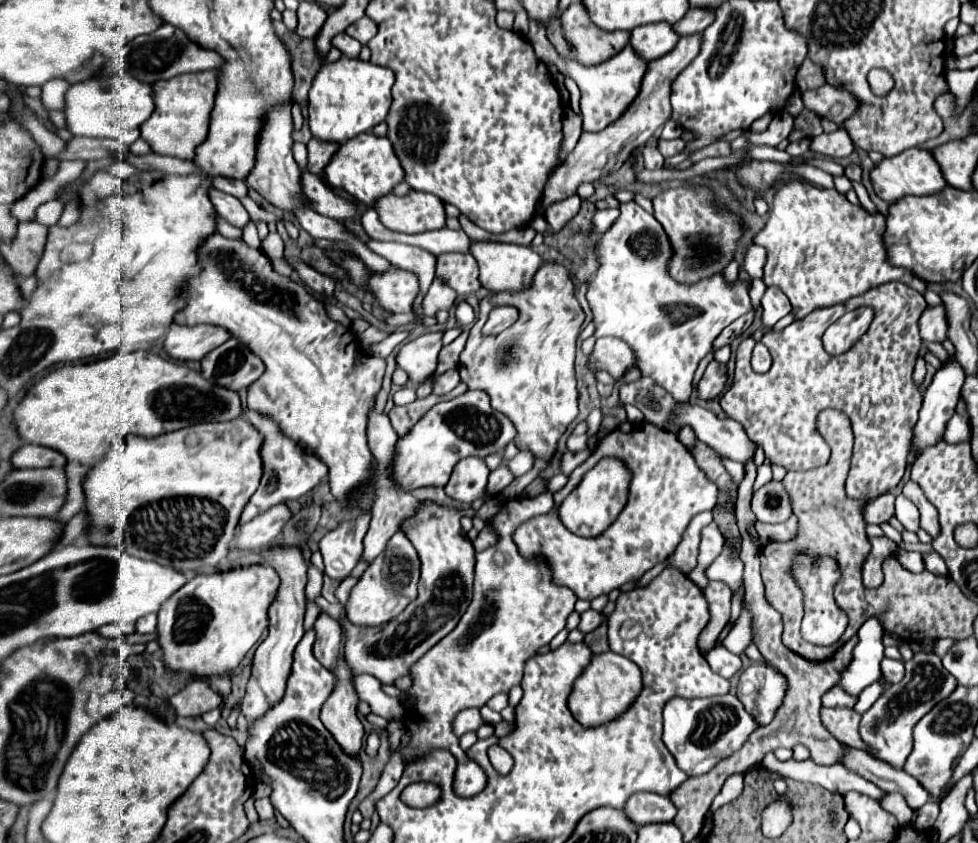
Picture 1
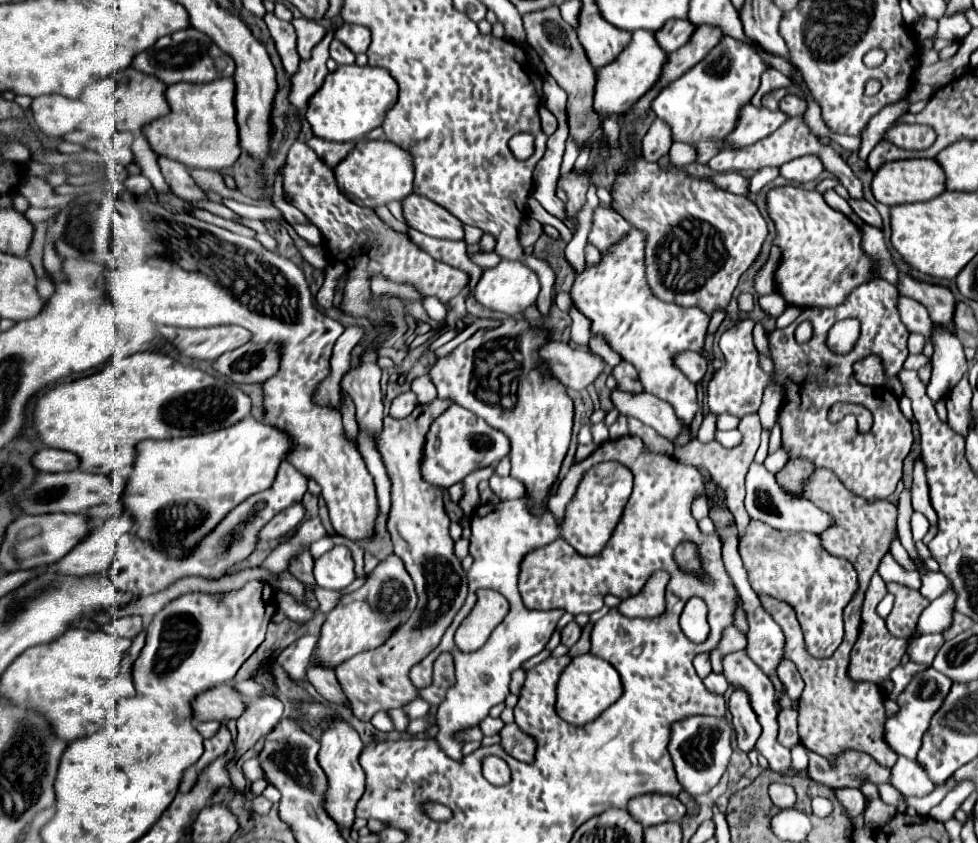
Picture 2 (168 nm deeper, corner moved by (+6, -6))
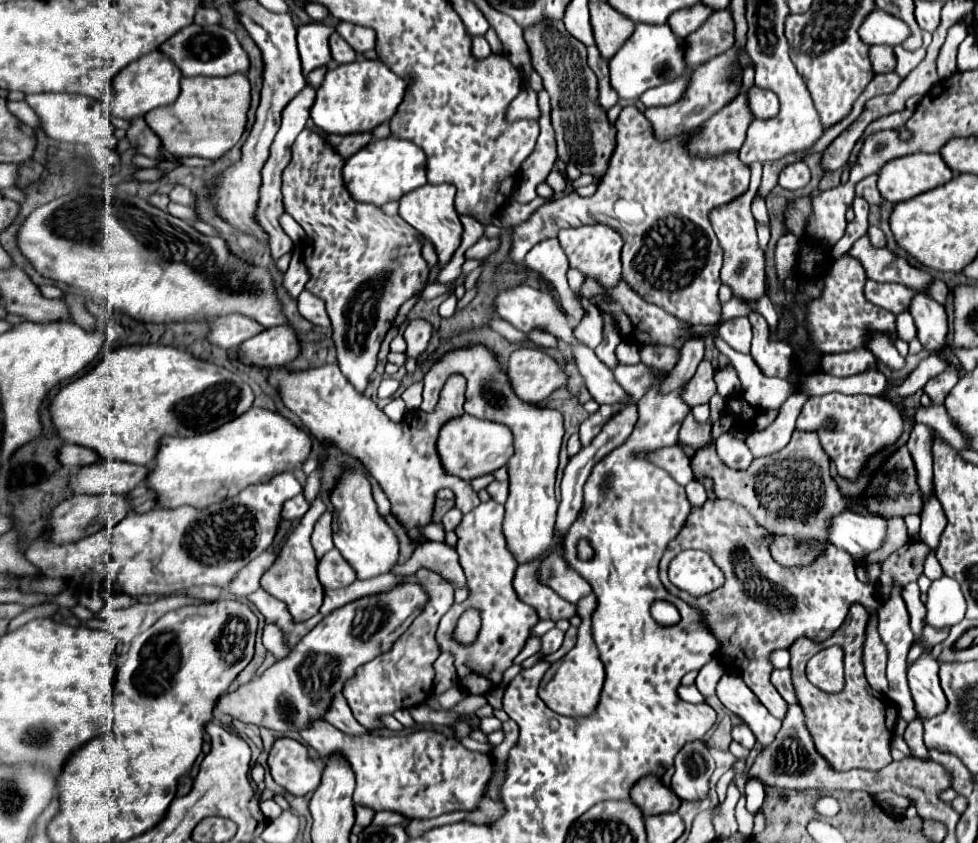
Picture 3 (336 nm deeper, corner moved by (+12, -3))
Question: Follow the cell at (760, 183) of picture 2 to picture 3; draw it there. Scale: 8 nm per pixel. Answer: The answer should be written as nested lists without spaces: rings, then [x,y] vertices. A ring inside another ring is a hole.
[[[757,223],[756,225],[758,233],[758,243],[760,248],[764,251],[764,254],[767,251],[767,246],[771,237],[771,231],[769,224]]]

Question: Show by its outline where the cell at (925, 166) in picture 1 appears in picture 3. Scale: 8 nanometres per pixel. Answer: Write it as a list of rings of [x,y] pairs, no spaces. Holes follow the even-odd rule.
[[[914,153],[914,155],[892,159],[890,163],[886,163],[882,167],[882,171],[878,173],[878,191],[880,191],[882,199],[886,199],[890,203],[898,203],[898,201],[916,197],[920,193],[926,193],[930,189],[936,189],[936,187],[948,183],[952,177],[954,177],[954,173],[946,167],[946,163],[942,161],[942,157],[938,153]]]

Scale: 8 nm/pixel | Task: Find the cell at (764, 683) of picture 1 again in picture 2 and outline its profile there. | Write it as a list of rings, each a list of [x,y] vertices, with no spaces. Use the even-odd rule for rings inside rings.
[[[734,690],[728,702],[730,714],[732,714],[732,726],[736,730],[736,742],[738,748],[744,752],[750,752],[762,732],[754,710],[750,708],[748,702],[748,694],[744,694],[744,690]]]

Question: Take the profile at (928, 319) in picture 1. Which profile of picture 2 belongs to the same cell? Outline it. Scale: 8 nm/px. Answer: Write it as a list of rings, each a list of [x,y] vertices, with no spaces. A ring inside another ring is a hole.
[[[898,296],[898,312],[910,332],[920,332],[926,338],[930,336],[932,320],[928,318],[928,310],[924,310],[924,306],[920,306],[920,302],[906,298],[906,296]]]

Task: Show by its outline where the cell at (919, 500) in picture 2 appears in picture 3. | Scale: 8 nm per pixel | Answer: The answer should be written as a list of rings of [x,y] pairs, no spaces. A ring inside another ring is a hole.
[[[914,425],[910,439],[906,443],[912,459],[914,459],[914,467],[918,471],[918,489],[922,493],[922,501],[926,503],[932,495],[932,453],[930,453],[930,429],[926,425]]]

